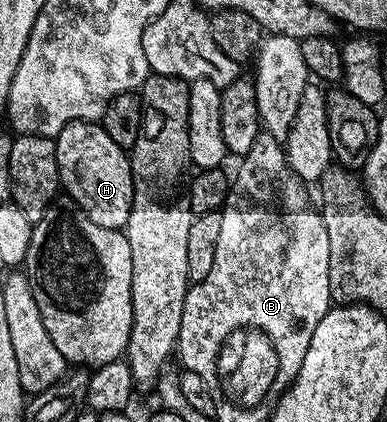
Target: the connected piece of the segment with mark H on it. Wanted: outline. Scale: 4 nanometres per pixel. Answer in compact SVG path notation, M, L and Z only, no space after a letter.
M73 121L59 131L54 142L56 163L61 188L71 202L82 208L100 227L122 229L132 207L132 173L129 154L118 144L112 143L112 135L93 121Z

